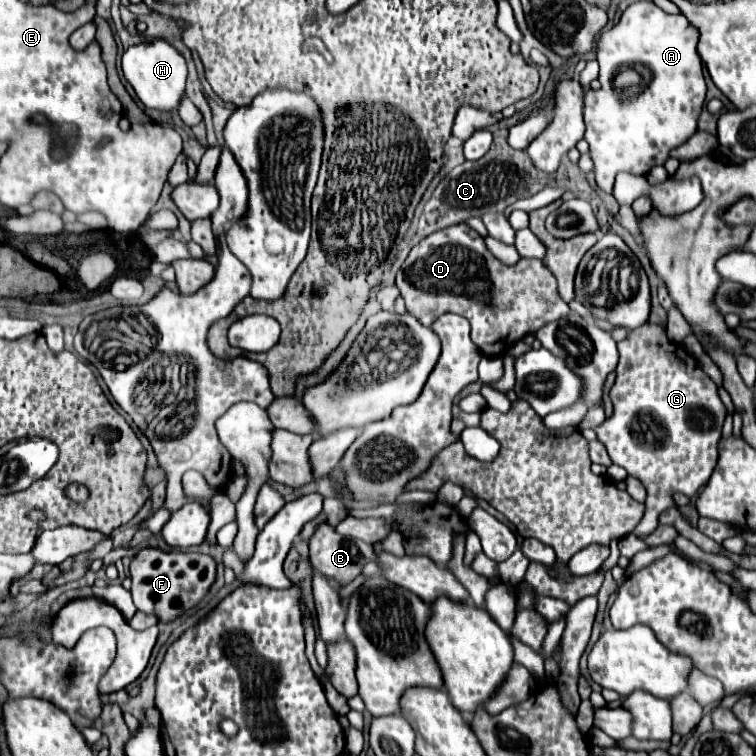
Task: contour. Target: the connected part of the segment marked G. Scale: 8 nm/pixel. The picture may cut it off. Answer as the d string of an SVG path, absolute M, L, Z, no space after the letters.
M642 324L630 330L628 336L618 342L620 362L616 368L616 380L610 388L614 414L596 428L598 440L606 446L614 464L628 470L630 476L642 480L646 486L646 512L642 522L634 528L634 536L642 538L656 530L658 516L666 508L676 506L674 494L694 496L700 486L704 486L718 460L718 442L722 438L722 424L726 418L726 408L718 396L718 386L700 368L698 360L690 356L680 344L668 340L666 324Z

